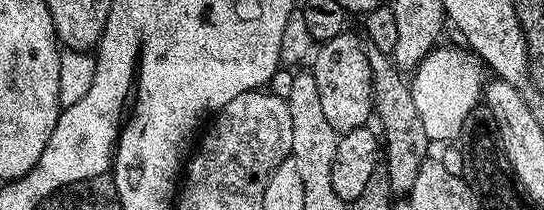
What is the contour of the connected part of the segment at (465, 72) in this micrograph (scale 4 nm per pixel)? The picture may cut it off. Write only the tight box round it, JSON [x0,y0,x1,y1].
[409,46,485,145]

